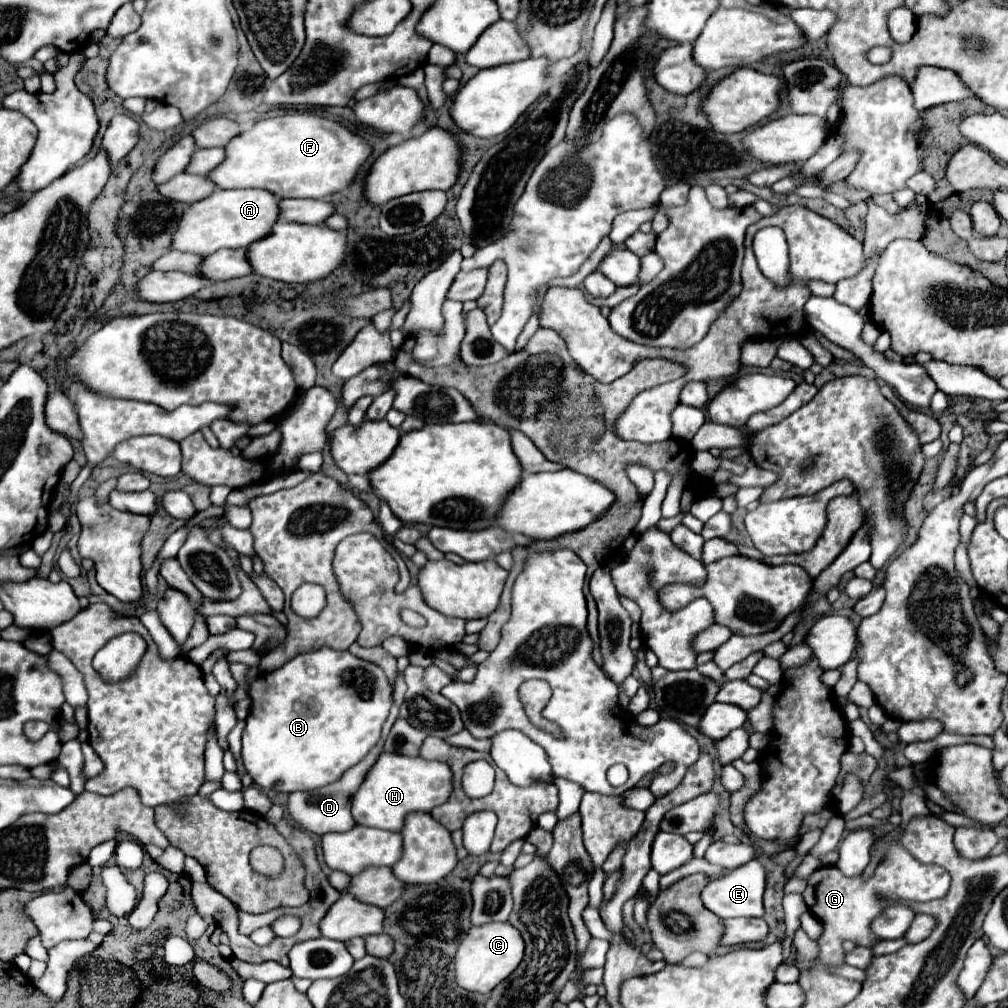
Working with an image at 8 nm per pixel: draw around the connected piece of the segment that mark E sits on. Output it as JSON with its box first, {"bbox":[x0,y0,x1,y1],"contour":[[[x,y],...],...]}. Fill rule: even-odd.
{"bbox":[702,861,766,919],"contour":[[[750,861],[744,867],[738,867],[734,871],[728,871],[722,879],[714,879],[712,883],[706,885],[702,891],[702,901],[704,907],[716,913],[722,919],[730,917],[762,917],[764,915],[764,905],[762,905],[762,895],[766,889],[766,871],[760,865],[760,861]]]}

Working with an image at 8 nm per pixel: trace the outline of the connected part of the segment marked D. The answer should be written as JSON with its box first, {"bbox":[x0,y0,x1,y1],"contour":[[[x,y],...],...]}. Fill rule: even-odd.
{"bbox":[288,729,388,835],"contour":[[[384,729],[384,735],[382,735],[380,743],[360,763],[356,763],[356,767],[350,767],[348,771],[344,771],[344,775],[336,783],[328,783],[328,787],[318,787],[316,791],[294,791],[290,795],[288,811],[306,831],[324,835],[324,833],[332,833],[332,831],[348,831],[348,829],[352,829],[356,825],[354,819],[352,819],[352,813],[350,813],[352,797],[354,797],[356,789],[362,785],[362,781],[364,781],[366,773],[370,771],[370,767],[376,763],[378,755],[382,753],[382,745],[384,745],[386,733],[388,731]]]}

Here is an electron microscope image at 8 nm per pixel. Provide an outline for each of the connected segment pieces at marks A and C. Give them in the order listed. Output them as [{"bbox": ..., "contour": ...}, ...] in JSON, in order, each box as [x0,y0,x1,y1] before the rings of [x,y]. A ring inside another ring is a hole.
[{"bbox":[172,189,280,255],"contour":[[[216,189],[210,197],[190,205],[174,231],[172,249],[210,255],[218,249],[248,247],[256,239],[268,235],[280,215],[280,197],[264,189]],[[276,211],[276,217],[274,217]]]},{"bbox":[456,923,524,993],"contour":[[[486,923],[484,927],[472,927],[456,953],[456,981],[466,991],[488,993],[520,965],[522,957],[524,939],[510,923]]]}]

